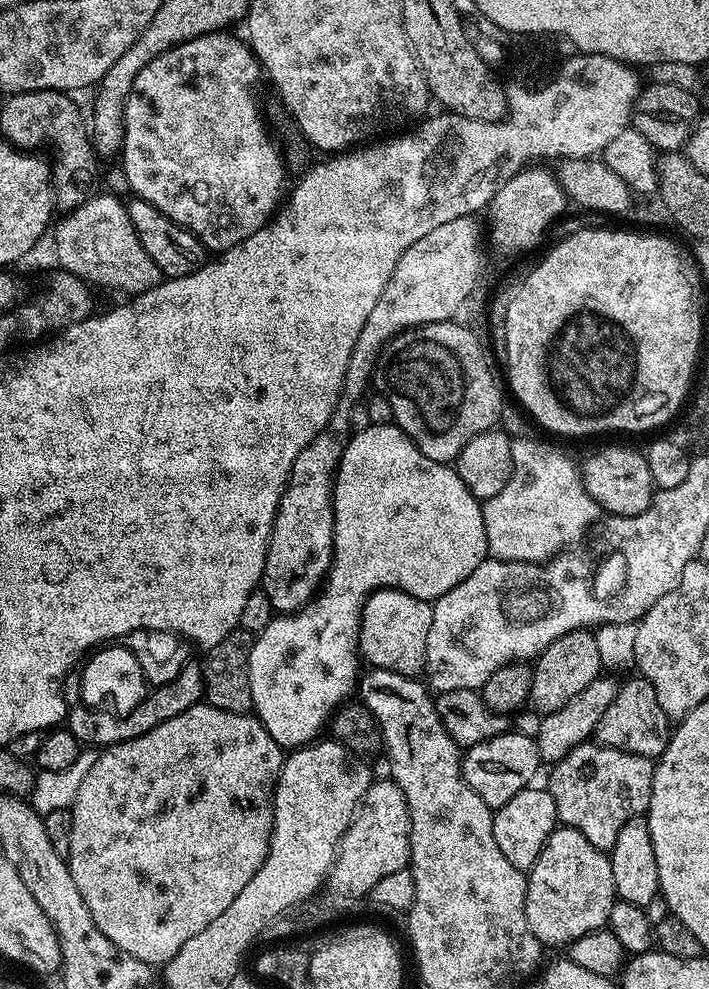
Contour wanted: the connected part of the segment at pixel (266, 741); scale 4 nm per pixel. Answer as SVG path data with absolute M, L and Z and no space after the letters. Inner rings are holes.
M207 702L190 706L190 710L182 710L178 718L170 718L170 722L154 726L154 730L150 730L150 734L142 734L142 738L130 738L130 742L115 744L97 755L94 766L90 766L86 778L82 778L82 786L78 786L78 798L70 809L72 829L66 859L70 878L74 878L78 894L82 894L82 902L86 902L90 918L94 918L94 926L98 926L98 930L102 930L102 934L106 934L106 938L110 938L116 948L147 964L167 966L174 954L178 954L178 950L182 950L182 946L194 938L194 934L202 934L202 930L206 930L206 926L210 926L210 922L214 922L214 918L221 916L230 902L238 898L246 882L258 874L258 866L262 866L268 853L276 780L280 777L285 755L285 749L280 748L274 738L270 738L266 726L262 726L255 715L218 710Z

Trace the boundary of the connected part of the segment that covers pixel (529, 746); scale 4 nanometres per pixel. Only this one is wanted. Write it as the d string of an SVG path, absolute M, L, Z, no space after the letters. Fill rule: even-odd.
M509 730L498 738L490 738L486 742L478 742L472 748L463 753L462 763L464 777L469 786L486 802L486 806L493 810L506 806L514 794L518 794L524 788L533 783L536 771L542 767L540 751L535 739L524 732Z

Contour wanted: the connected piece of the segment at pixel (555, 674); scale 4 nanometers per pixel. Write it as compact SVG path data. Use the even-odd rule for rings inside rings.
M576 628L570 634L562 634L562 638L550 642L550 646L546 646L546 650L535 657L532 673L534 682L531 703L537 704L541 713L547 714L566 706L574 694L586 690L590 682L602 675L595 631Z

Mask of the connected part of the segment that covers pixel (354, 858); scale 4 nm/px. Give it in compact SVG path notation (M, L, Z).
M391 778L377 779L364 795L364 802L360 805L352 825L340 839L340 846L336 853L334 865L334 880L341 884L343 891L353 898L367 897L378 881L386 878L386 874L394 874L394 870L408 868L412 859L412 822L408 816L408 799L396 781Z

